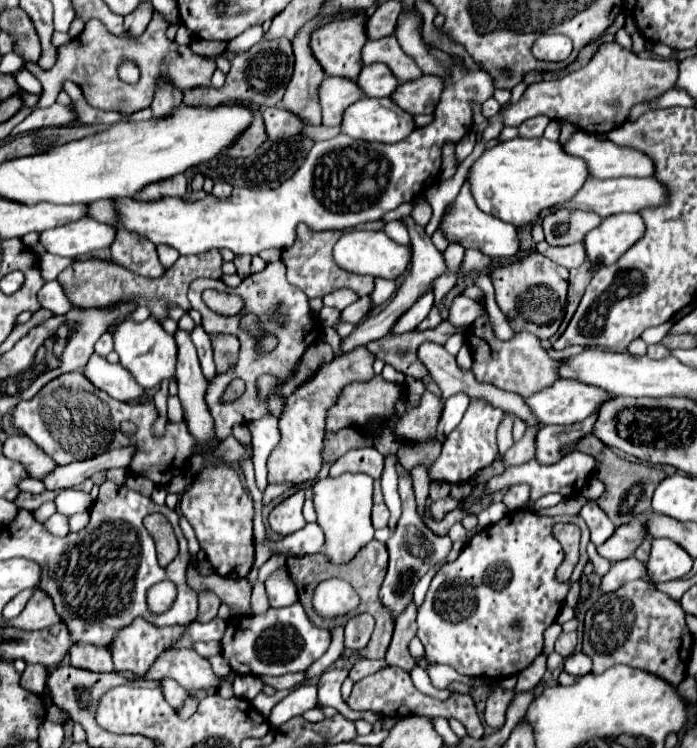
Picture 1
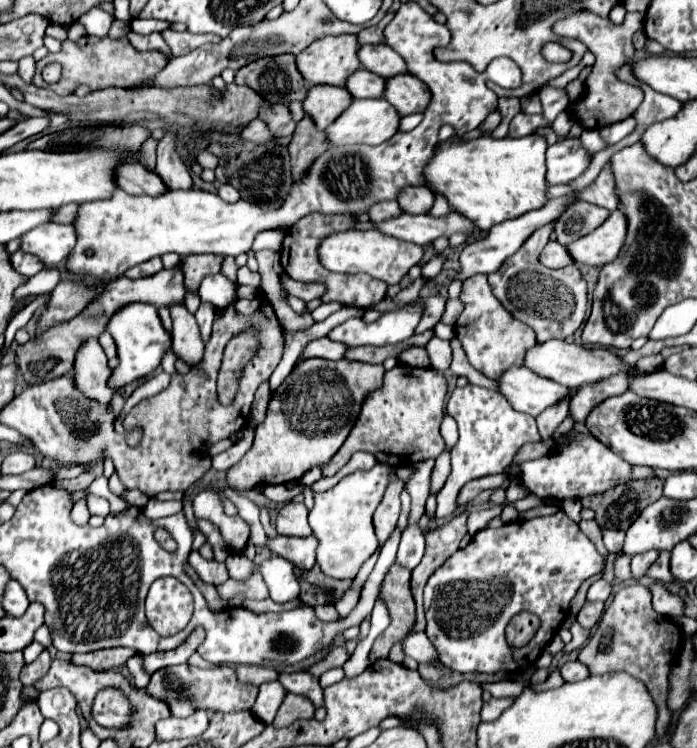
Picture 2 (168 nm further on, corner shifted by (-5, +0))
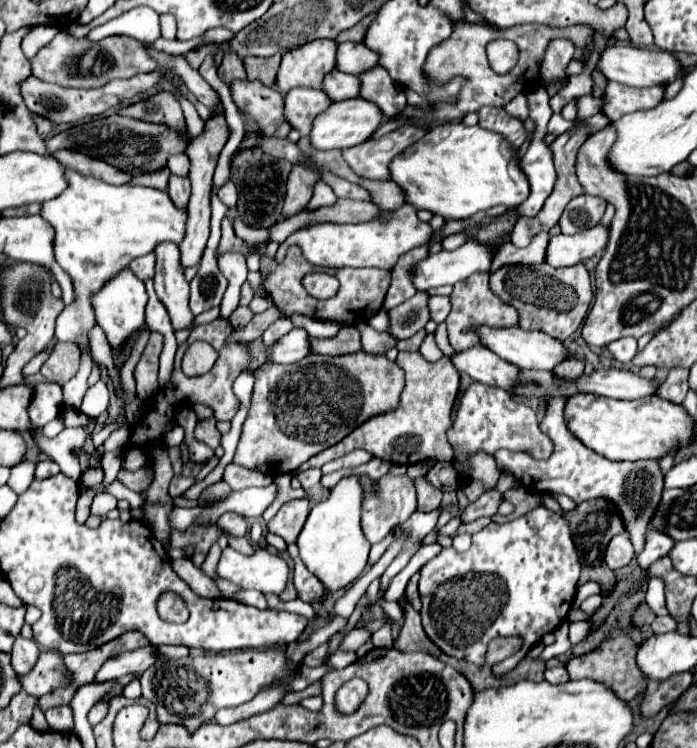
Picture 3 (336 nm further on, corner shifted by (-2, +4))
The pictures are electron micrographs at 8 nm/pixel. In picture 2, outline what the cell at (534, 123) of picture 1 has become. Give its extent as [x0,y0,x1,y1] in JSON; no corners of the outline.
[539,86,569,122]

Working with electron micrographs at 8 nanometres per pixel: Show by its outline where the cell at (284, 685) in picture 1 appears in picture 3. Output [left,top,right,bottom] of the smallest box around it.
[338,630,370,652]

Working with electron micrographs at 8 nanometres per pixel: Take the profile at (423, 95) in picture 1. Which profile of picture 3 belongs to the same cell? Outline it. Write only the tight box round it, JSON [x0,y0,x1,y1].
[360,66,408,118]

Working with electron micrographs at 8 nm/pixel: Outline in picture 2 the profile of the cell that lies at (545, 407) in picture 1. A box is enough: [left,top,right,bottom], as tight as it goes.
[497,366,573,416]

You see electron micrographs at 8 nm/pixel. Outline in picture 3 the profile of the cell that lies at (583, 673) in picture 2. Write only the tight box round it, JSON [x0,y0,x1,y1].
[544,666,570,684]

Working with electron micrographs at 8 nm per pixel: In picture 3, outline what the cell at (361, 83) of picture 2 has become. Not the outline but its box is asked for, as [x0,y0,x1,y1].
[322,72,360,100]

